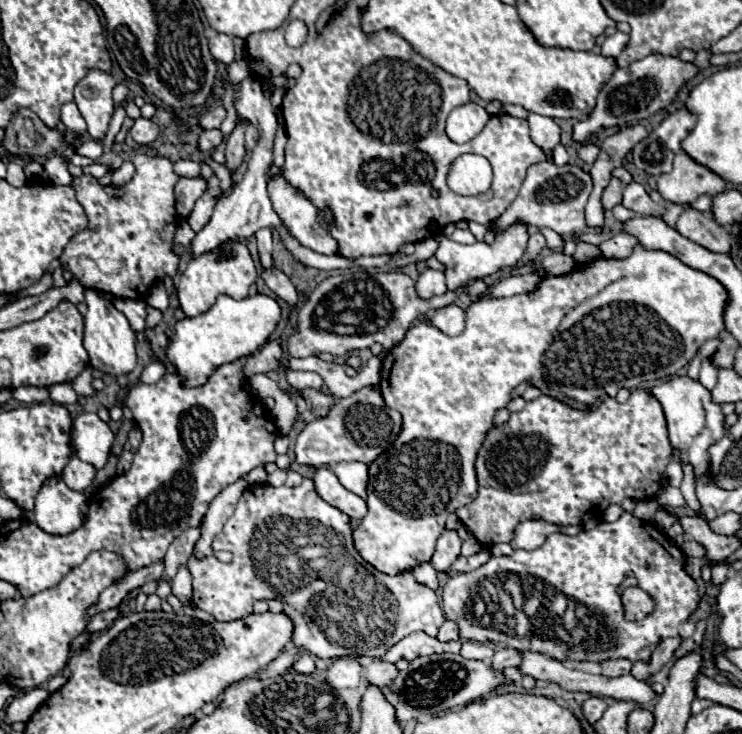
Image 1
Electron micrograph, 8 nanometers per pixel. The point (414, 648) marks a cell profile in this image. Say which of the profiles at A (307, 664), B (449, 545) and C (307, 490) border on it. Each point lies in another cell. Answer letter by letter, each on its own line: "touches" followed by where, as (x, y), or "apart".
A: apart
B: apart
C: touches (405, 637)

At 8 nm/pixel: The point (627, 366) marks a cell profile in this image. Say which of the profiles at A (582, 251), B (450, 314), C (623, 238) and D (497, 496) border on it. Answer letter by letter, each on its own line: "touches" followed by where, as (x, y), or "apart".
A: touches (588, 260)
B: touches (443, 331)
C: touches (621, 257)
D: touches (478, 452)

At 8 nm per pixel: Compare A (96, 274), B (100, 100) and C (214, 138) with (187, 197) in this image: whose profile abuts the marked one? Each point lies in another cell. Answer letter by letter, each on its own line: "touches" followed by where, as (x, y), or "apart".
A: touches (175, 199)
B: apart
C: apart

